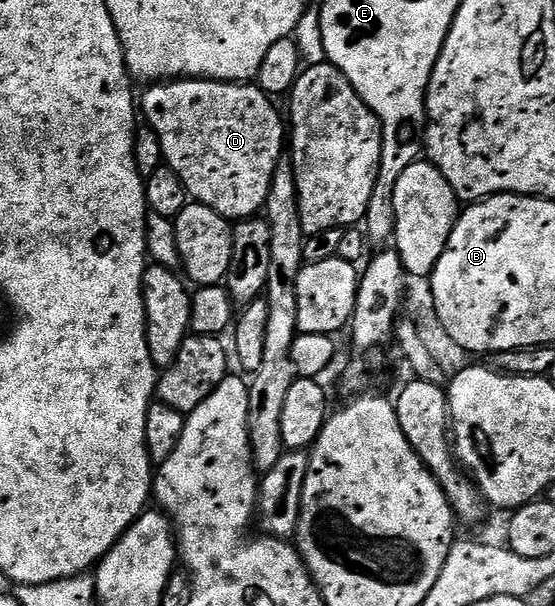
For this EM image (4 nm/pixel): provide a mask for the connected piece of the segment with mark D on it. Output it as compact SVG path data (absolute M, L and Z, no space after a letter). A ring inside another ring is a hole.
M174 79L172 81L158 81L144 88L145 96L140 96L139 111L143 116L144 122L159 137L159 145L164 162L167 166L178 175L183 181L186 192L196 202L207 205L211 209L215 209L215 213L219 213L227 220L240 221L243 219L252 219L264 208L269 190L271 189L271 181L278 163L282 162L283 155L281 150L287 147L287 127L283 122L283 115L273 108L274 100L266 95L260 87L250 85L249 83L221 83L218 79Z

